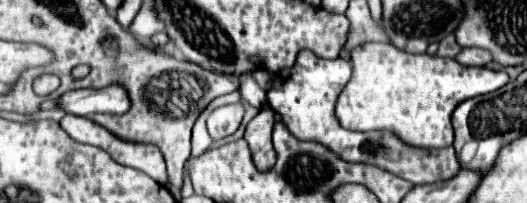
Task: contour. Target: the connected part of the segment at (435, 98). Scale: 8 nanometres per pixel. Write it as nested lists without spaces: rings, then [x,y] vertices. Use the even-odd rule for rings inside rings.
[[[360,44],[350,52],[352,60],[352,78],[344,86],[344,90],[338,96],[336,102],[336,118],[338,122],[348,130],[368,132],[368,130],[392,130],[398,134],[404,142],[410,142],[412,146],[424,146],[424,148],[446,148],[452,146],[454,130],[452,130],[452,112],[454,108],[480,94],[494,92],[502,88],[510,78],[504,70],[490,68],[490,66],[462,66],[454,58],[438,58],[428,54],[404,54],[402,50],[396,50],[392,44]]]

